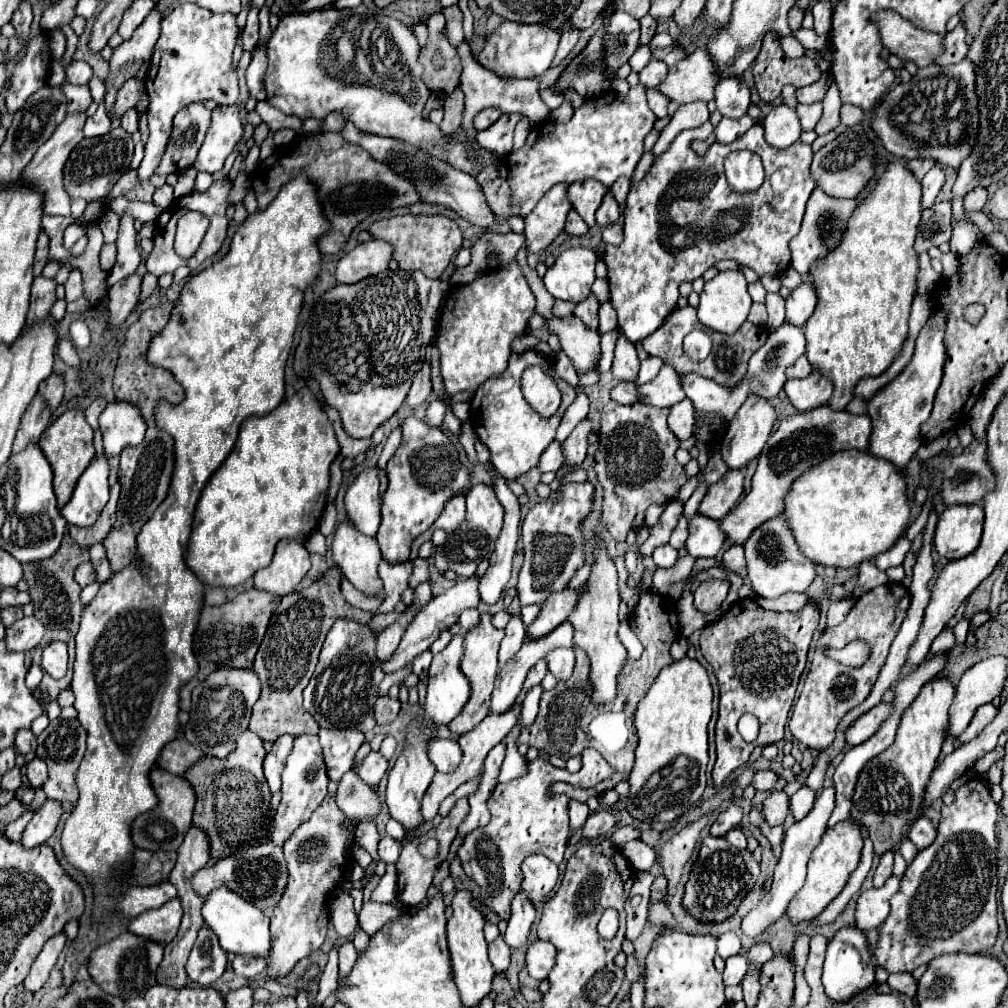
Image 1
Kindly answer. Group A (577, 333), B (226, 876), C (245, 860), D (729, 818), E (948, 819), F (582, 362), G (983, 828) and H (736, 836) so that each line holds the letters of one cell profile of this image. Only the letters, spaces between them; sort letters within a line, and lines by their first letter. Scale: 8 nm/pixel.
A F
B C
D
E G
H

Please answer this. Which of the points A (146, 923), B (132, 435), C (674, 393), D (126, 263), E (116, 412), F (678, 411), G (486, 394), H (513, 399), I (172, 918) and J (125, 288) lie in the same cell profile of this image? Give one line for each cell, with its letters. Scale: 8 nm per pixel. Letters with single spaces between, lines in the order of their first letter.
A I
B E
C
D
F
G H
J

